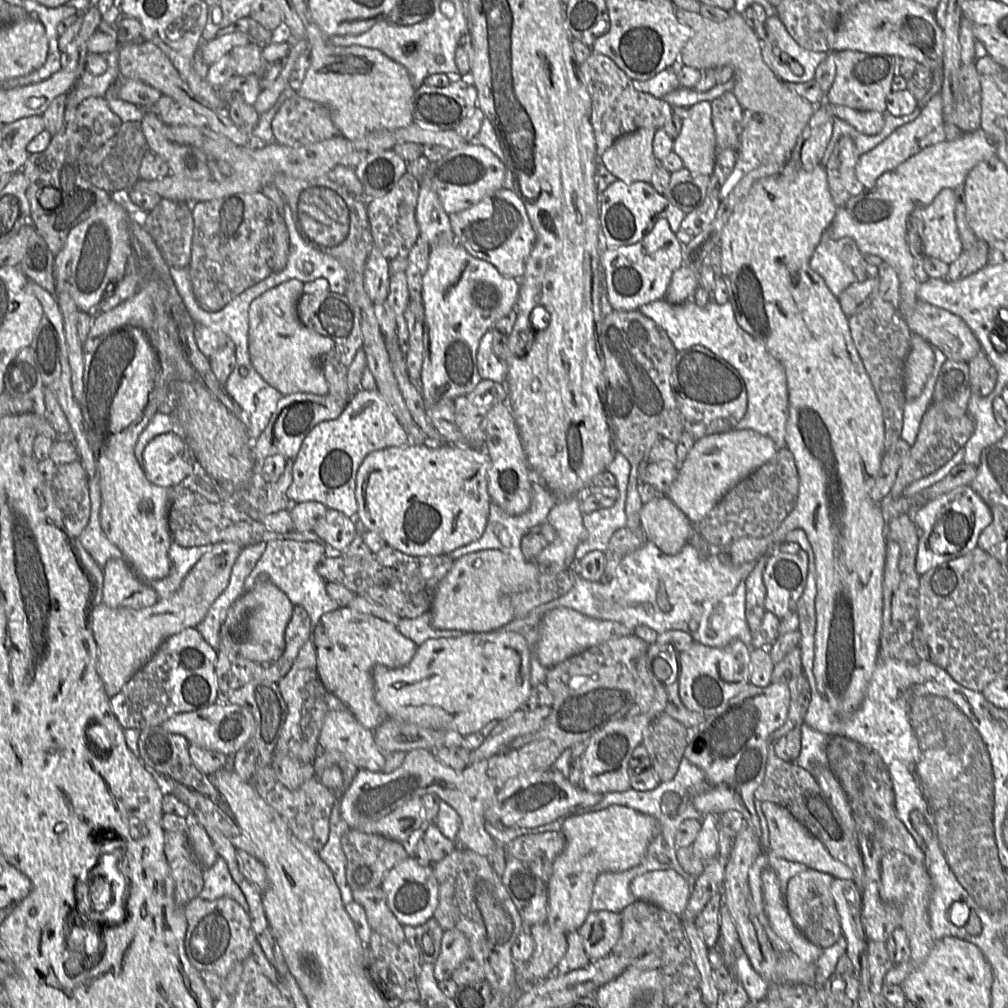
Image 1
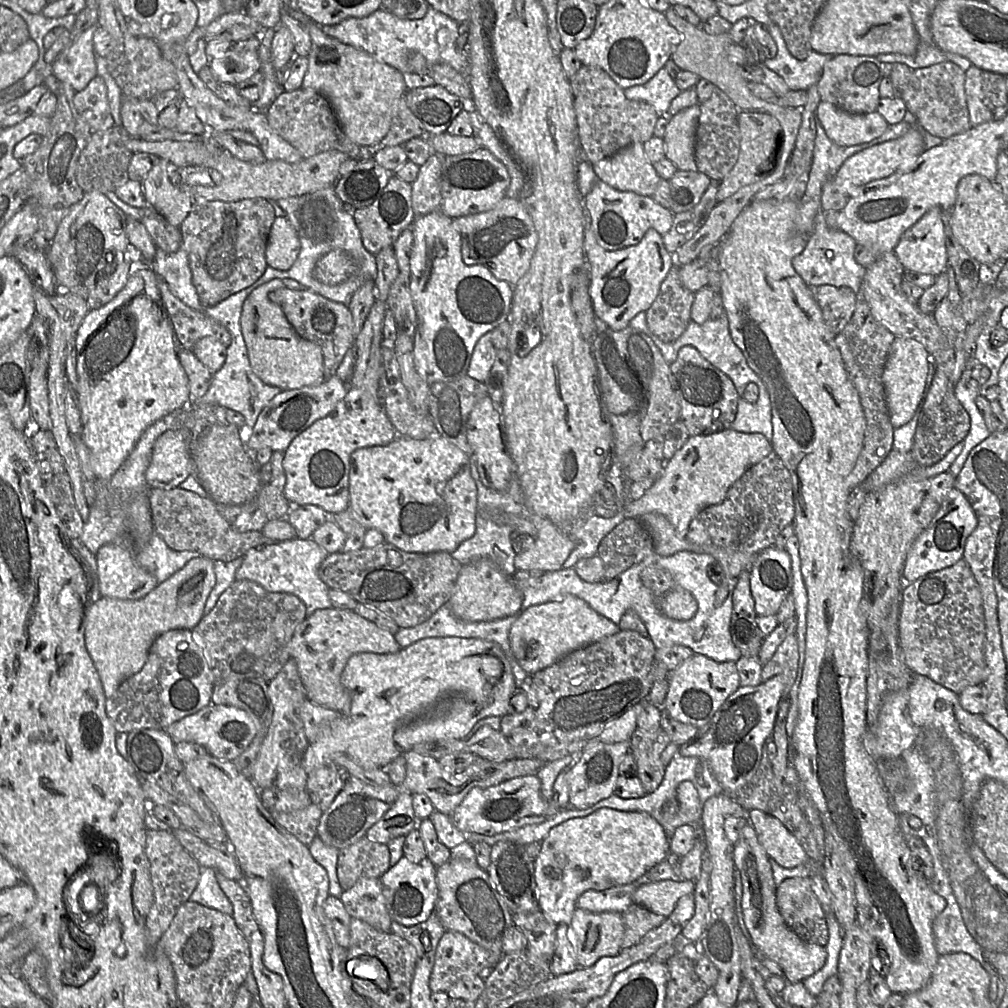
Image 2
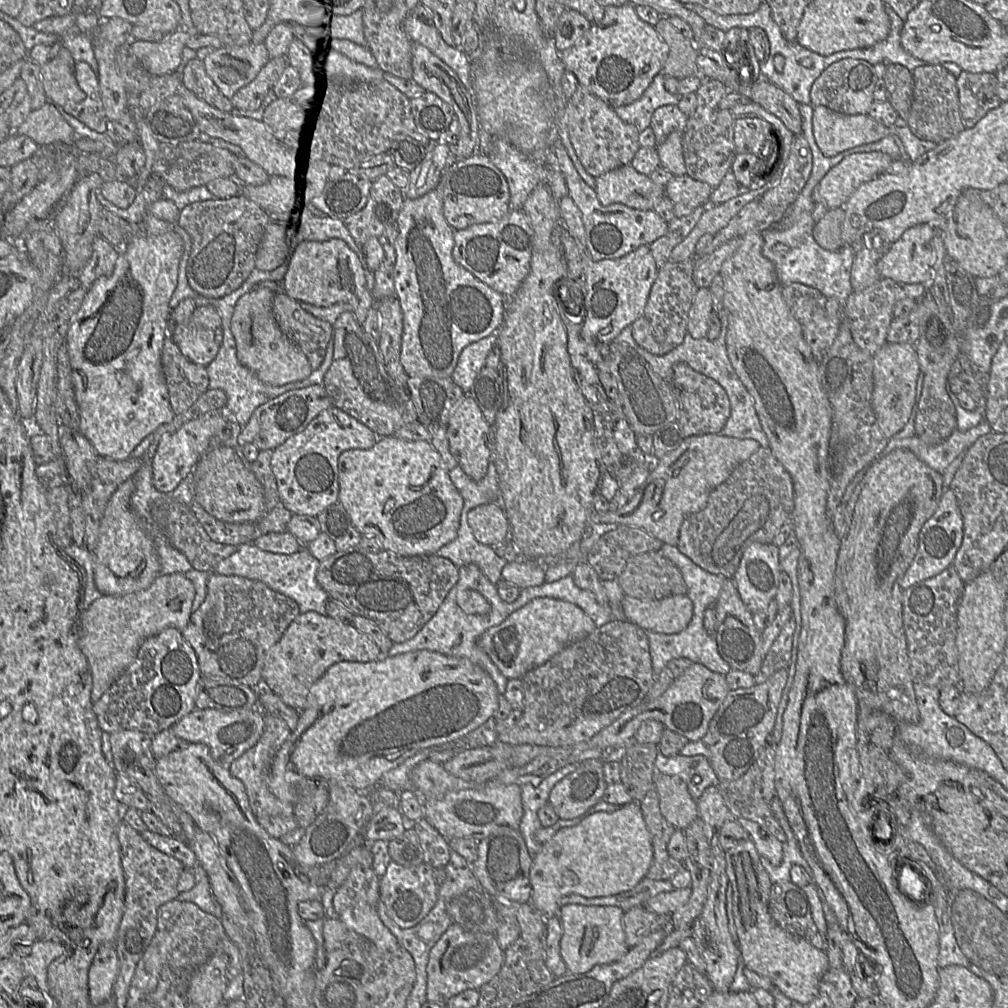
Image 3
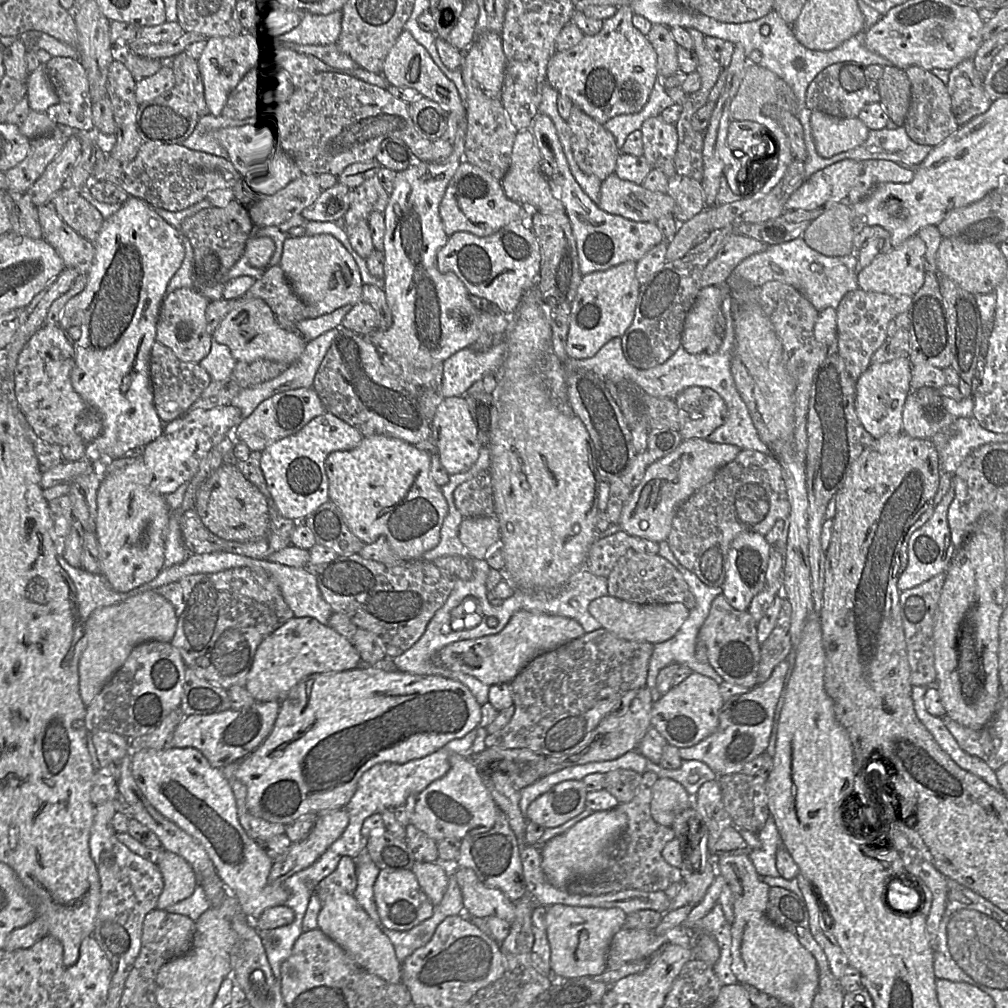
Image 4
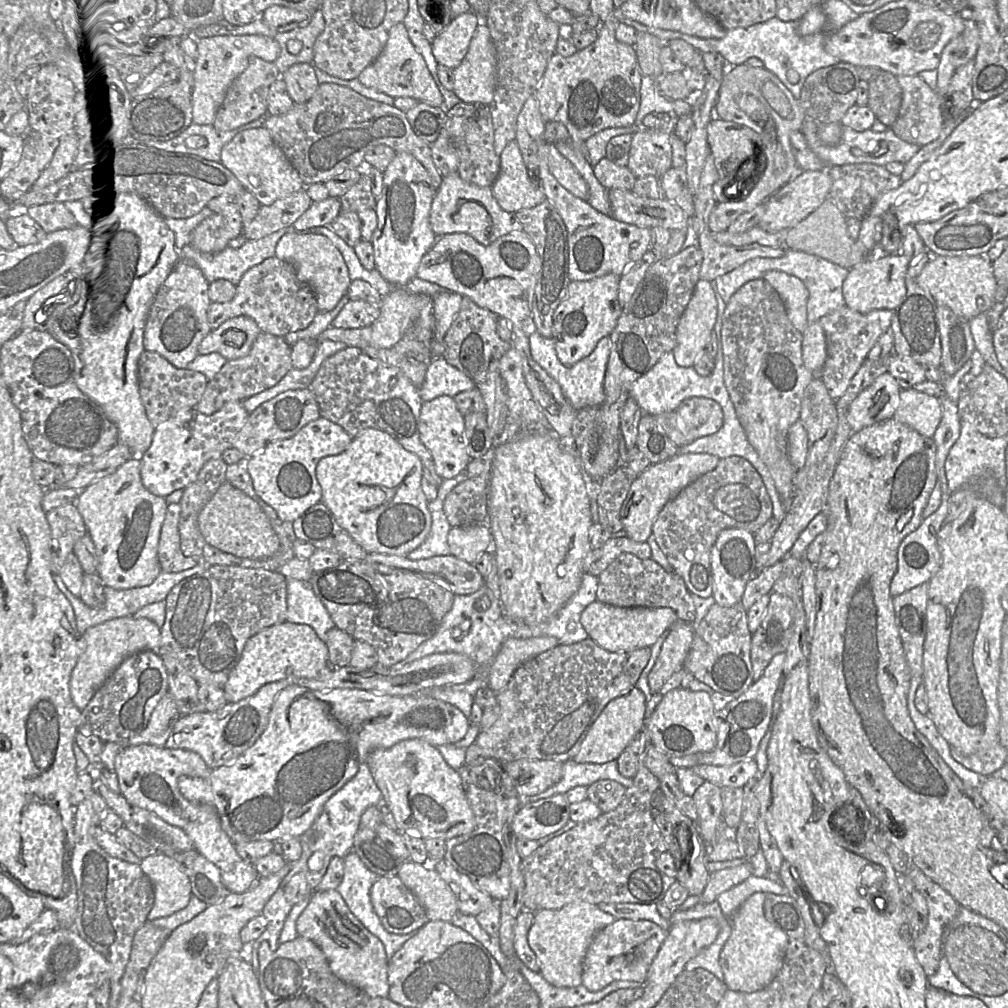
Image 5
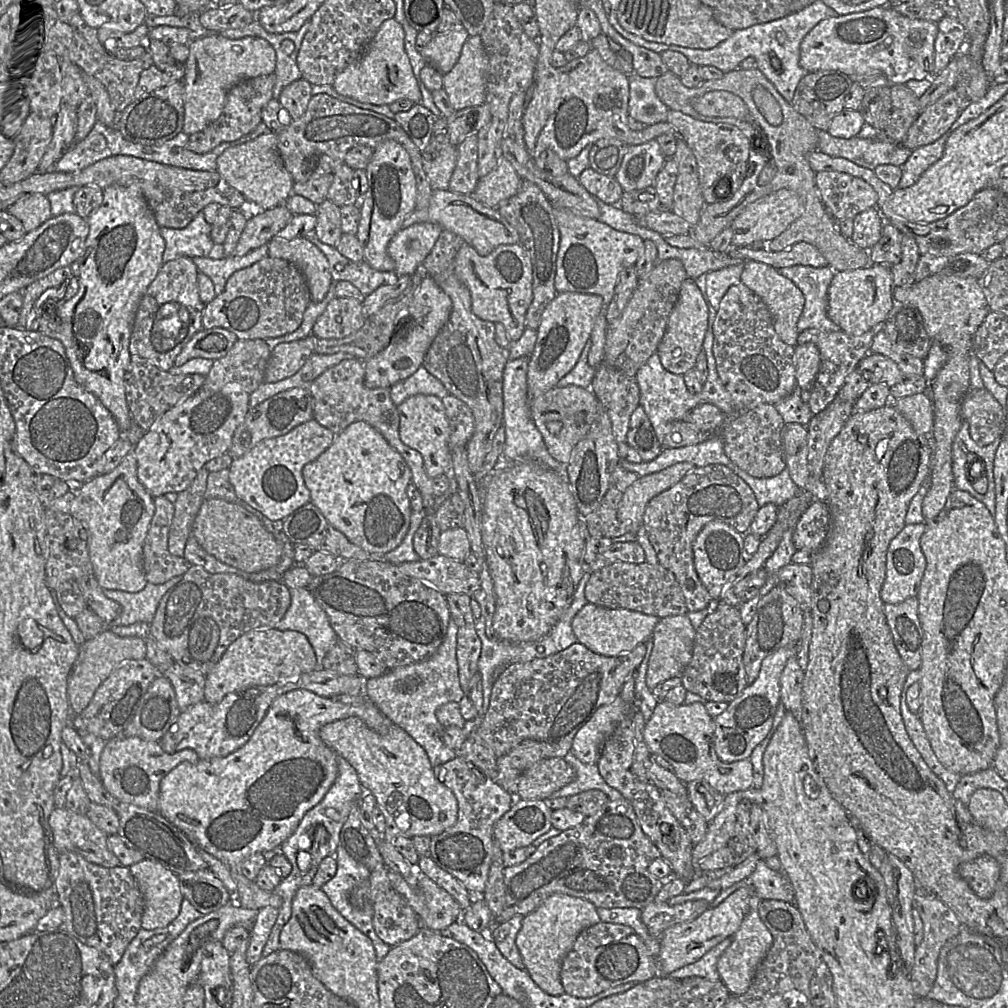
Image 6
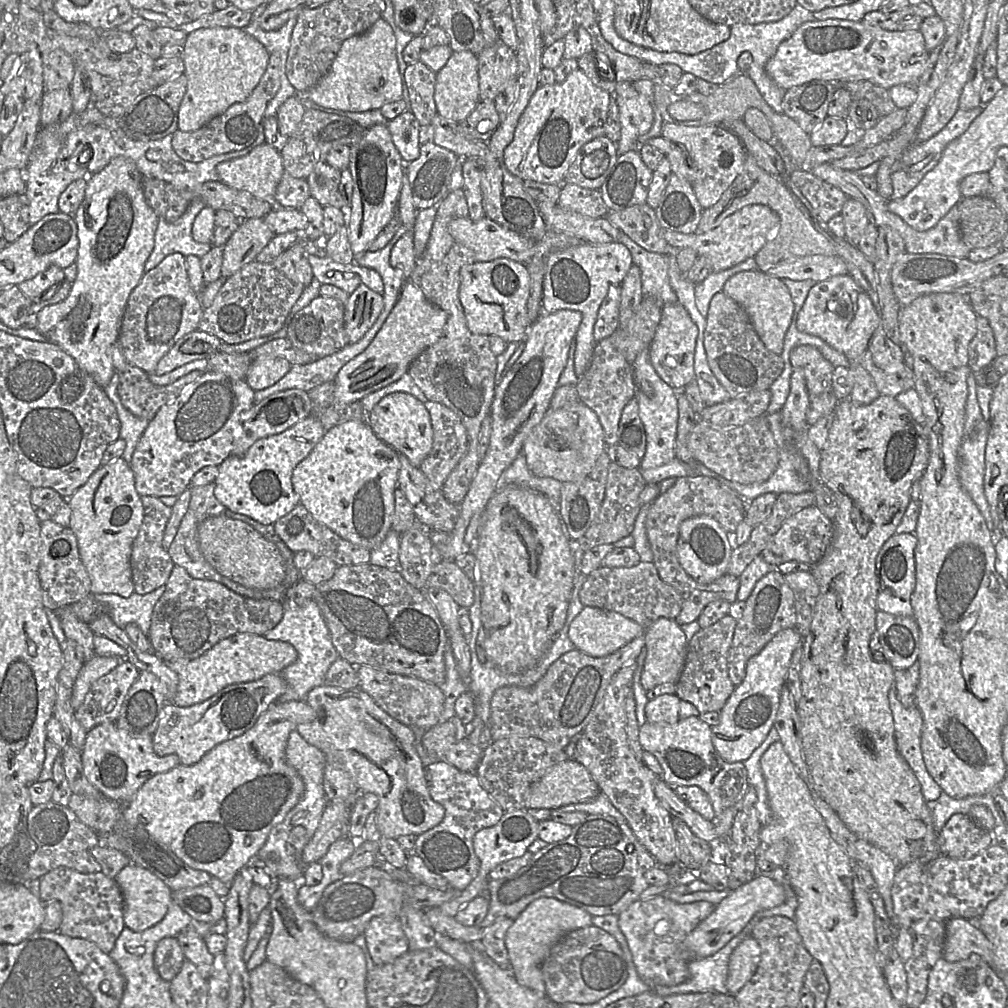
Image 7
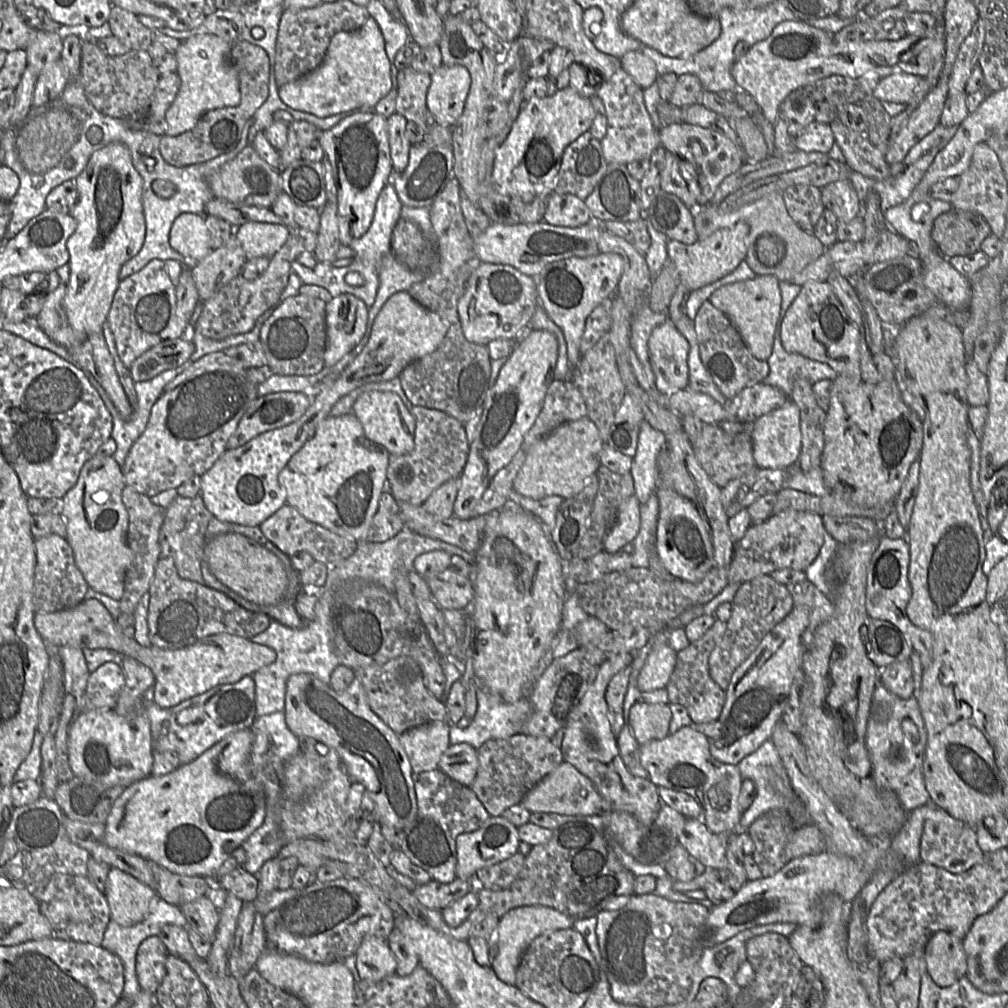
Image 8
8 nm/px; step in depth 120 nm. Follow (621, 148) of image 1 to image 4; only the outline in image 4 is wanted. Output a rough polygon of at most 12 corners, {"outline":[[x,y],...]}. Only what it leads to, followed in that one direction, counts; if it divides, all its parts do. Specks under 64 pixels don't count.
{"outline":[[615,173],[602,181],[598,206],[637,222],[675,214],[667,193]]}

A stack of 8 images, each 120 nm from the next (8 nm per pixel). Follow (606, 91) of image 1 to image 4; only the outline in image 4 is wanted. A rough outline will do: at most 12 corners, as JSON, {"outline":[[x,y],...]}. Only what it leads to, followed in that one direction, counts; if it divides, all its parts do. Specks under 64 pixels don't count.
{"outline":[[573,106],[568,119],[580,168],[600,180],[621,149],[604,124]]}

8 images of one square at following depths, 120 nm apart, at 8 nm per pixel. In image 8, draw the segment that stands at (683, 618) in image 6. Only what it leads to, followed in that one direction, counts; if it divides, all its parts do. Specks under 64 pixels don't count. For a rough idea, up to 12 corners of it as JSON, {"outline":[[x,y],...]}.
{"outline":[[668,631],[650,637],[637,678],[641,692],[665,688],[677,652]]}

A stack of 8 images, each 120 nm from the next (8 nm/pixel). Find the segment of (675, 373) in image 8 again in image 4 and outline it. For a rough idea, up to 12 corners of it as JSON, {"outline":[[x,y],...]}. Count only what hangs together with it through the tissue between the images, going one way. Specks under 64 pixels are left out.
{"outline":[[702,287],[684,321],[681,346],[704,352],[722,303]]}

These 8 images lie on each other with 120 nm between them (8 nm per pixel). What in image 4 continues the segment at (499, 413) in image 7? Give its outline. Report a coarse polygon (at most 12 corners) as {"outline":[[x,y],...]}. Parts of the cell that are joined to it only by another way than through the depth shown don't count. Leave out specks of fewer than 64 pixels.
{"outline":[[637,261],[584,275],[566,353],[595,355],[631,325]]}

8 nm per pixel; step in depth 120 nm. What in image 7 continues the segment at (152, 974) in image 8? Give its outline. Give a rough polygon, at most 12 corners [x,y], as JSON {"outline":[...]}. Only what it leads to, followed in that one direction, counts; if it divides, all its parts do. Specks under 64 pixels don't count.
{"outline":[[176,937],[157,943],[154,965],[170,982],[185,961]]}

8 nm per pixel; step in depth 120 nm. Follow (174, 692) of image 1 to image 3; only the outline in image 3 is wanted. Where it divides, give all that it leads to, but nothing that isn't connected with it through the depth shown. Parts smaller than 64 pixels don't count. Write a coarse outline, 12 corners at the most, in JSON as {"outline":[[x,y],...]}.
{"outline":[[182,631],[145,639],[93,703],[104,733],[155,735],[195,710]]}

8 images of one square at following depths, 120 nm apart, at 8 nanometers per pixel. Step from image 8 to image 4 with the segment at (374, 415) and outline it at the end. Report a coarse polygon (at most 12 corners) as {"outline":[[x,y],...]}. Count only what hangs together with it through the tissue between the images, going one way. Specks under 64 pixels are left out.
{"outline":[[464,395],[444,398],[429,440],[449,475],[477,461],[482,444]]}

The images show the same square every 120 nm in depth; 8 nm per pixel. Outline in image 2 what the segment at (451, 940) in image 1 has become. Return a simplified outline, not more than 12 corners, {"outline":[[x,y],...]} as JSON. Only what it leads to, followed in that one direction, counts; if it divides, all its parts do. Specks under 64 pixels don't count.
{"outline":[[446,931],[430,977],[432,993],[491,970],[490,955]]}

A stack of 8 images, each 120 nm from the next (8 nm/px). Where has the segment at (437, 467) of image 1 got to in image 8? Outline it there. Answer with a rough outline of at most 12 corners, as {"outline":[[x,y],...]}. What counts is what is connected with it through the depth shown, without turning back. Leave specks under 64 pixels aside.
{"outline":[[329,415],[280,471],[286,504],[364,540],[390,456]]}

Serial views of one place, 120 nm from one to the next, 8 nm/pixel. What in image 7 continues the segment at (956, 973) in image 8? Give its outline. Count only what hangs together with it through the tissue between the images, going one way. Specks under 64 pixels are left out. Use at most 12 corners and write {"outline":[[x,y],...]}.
{"outline":[[975,920],[946,921],[942,957],[990,962],[991,942]]}

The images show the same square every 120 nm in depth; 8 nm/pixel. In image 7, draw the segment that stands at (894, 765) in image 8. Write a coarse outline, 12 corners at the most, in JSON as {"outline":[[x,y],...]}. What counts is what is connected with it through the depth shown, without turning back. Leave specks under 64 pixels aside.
{"outline":[[892,685],[889,708],[895,741],[919,781],[924,800],[941,788],[926,770],[921,752],[922,716],[905,707]]}

